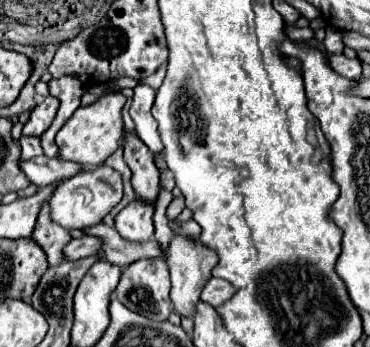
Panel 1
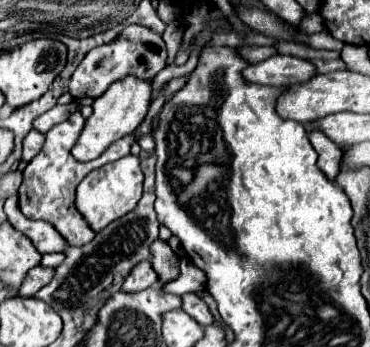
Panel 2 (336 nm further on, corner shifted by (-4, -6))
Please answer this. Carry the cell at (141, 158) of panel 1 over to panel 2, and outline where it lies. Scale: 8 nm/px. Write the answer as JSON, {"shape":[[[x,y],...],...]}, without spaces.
{"shape":[[[153,242],[151,246],[151,266],[159,276],[159,286],[165,286],[167,282],[175,280],[179,276],[179,258],[169,248],[167,242]]]}

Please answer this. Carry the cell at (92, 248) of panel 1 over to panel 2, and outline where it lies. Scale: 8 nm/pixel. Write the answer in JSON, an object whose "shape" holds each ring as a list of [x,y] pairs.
{"shape":[[[35,266],[27,272],[23,284],[19,286],[17,290],[17,296],[21,298],[31,298],[35,296],[35,292],[39,288],[43,288],[43,284],[47,284],[51,280],[51,274],[53,274],[53,268],[43,268],[43,266]]]}

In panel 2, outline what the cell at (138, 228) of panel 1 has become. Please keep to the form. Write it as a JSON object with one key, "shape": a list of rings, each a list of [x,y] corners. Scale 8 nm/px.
{"shape":[[[141,262],[123,282],[121,290],[123,292],[129,292],[129,294],[135,294],[135,292],[141,292],[149,286],[153,286],[157,282],[155,278],[155,270],[151,270],[151,264],[149,262]]]}

